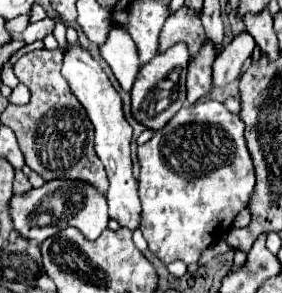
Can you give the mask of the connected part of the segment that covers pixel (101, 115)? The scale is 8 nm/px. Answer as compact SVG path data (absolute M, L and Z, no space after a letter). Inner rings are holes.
M70 46L64 52L64 66L62 74L68 80L74 96L80 100L84 110L88 112L90 122L94 124L96 138L94 138L94 148L96 154L100 156L106 172L108 172L108 182L110 188L106 192L108 200L108 214L114 218L120 226L130 228L132 232L140 224L140 198L138 198L138 182L132 174L132 158L130 158L130 142L132 142L132 126L124 118L124 108L122 108L122 98L110 84L108 76L100 68L98 62L92 60L90 52L86 52L82 46Z

